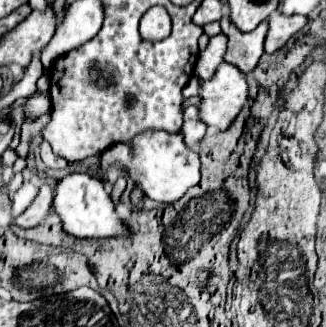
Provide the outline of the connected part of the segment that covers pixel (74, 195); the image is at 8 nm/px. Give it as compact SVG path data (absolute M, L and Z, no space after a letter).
M70 173L54 189L54 211L62 217L64 231L74 237L126 237L130 235L128 223L116 213L116 203L106 185L88 173Z

